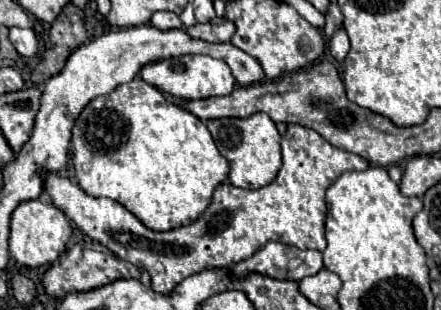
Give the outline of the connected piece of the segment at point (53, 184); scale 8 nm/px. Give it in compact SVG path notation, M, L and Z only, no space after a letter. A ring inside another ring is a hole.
M298 124L288 126L286 138L282 136L280 144L282 144L282 166L280 166L276 178L268 186L262 186L258 190L244 190L244 188L232 186L230 182L224 182L214 190L212 204L208 204L208 208L204 210L204 214L196 222L192 222L190 226L168 230L168 232L154 232L154 230L146 228L122 204L118 204L110 198L88 196L78 184L74 184L66 176L62 178L58 172L46 170L42 176L42 180L44 180L42 186L44 186L44 194L52 200L52 204L56 208L60 208L70 220L74 220L76 226L86 236L98 240L100 244L110 248L122 260L132 262L138 268L146 268L152 276L152 290L156 290L160 294L168 294L186 276L192 276L194 272L200 272L204 268L224 268L224 266L238 264L238 262L254 256L266 242L272 242L272 240L296 246L300 250L312 248L312 250L322 252L326 248L326 238L324 238L324 220L326 220L326 210L328 210L326 200L324 200L326 190L332 184L332 180L336 180L342 172L364 170L364 168L368 168L368 162L356 154L334 148L318 132L304 128L304 126L298 126Z

